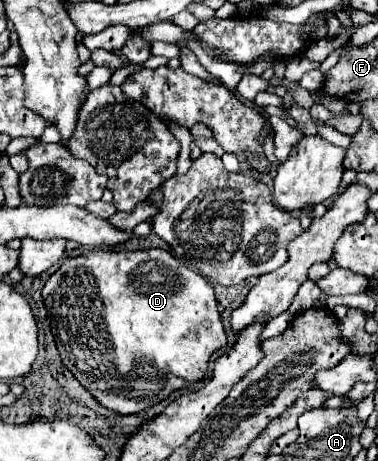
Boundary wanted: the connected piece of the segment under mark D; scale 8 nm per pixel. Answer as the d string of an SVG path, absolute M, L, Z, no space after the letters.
M100 249L66 259L46 281L42 299L62 363L102 407L118 415L140 415L170 393L204 379L212 353L226 345L212 283L164 249L134 253Z

